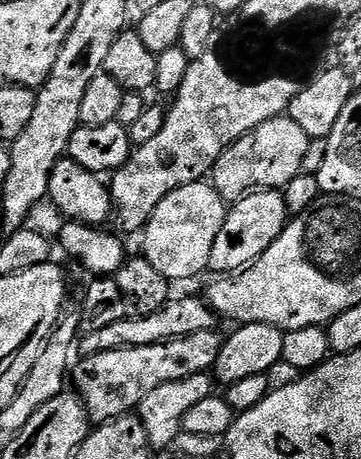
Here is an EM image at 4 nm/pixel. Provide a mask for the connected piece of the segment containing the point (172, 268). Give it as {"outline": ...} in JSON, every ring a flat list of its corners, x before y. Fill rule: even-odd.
{"outline":[[201,180,183,185,166,196,146,225,144,257,170,282,190,280,209,269,214,242,225,226,229,207,211,183]]}

